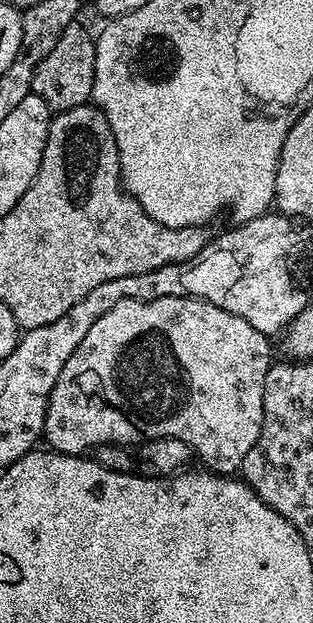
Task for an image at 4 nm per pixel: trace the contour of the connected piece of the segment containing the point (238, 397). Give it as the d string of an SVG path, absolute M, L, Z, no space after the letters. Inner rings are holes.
M153 297L143 301L126 299L114 303L90 331L86 331L86 339L78 343L74 355L66 359L66 367L62 367L62 375L58 375L58 383L54 383L52 394L48 400L46 411L46 423L44 424L43 440L48 441L47 448L58 453L71 453L84 455L92 451L98 444L116 444L125 447L136 447L154 437L169 437L170 439L182 439L192 449L197 458L205 461L211 472L221 475L232 475L239 470L240 465L246 459L246 451L254 447L258 435L262 431L262 419L264 418L264 384L268 368L274 364L272 349L268 346L269 338L258 332L246 319L226 311L220 305L215 305L198 297Z

